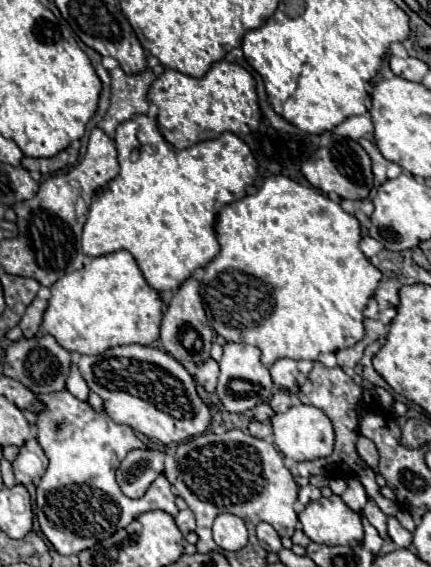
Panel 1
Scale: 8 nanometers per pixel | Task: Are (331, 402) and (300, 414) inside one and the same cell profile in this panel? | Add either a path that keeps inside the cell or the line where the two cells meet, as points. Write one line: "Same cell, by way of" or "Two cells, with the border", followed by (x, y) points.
Two cells, with the border (297, 401), (321, 409), (331, 420), (335, 434), (334, 449), (328, 457), (298, 463)

